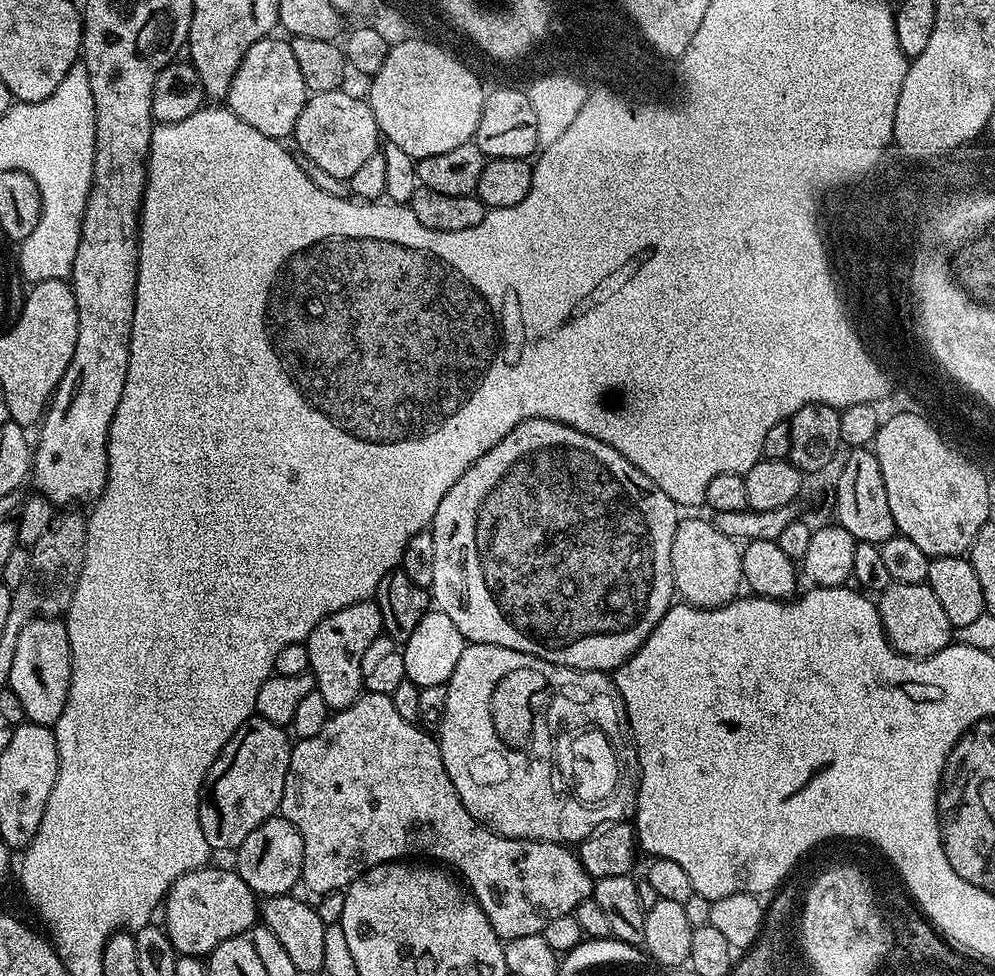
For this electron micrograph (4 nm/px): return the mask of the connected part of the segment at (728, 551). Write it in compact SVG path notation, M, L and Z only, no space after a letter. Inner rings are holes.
M681 519L677 523L674 542L670 546L670 566L672 567L672 583L679 599L683 603L693 604L695 608L721 608L723 604L728 604L741 595L744 584L741 545L729 536L725 529L716 528L711 519Z

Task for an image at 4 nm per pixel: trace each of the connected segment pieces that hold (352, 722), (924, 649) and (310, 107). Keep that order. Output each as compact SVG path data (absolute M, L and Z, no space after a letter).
M365 691L349 708L333 711L329 715L326 726L322 726L322 730L318 730L314 738L297 739L293 743L279 815L290 821L298 830L298 834L302 834L304 857L300 878L303 887L308 887L310 891L316 892L315 894L338 892L347 889L348 885L353 884L368 868L389 862L400 862L405 858L427 858L441 865L449 864L449 866L444 866L449 869L457 868L460 871L459 879L480 903L486 918L490 918L490 926L494 926L494 930L503 941L522 938L526 934L541 934L545 926L554 922L554 918L573 915L576 908L591 897L594 887L594 879L583 868L579 855L566 844L555 844L549 840L515 840L512 836L501 836L500 833L493 832L491 828L481 824L479 820L475 820L466 810L466 806L462 806L462 798L458 798L458 790L454 790L454 782L450 782L450 774L446 774L439 743L433 737L431 740L427 735L431 736L423 727L417 726L413 721L402 718L402 714L398 714L389 693Z
M893 582L889 584L886 591L879 593L878 607L884 627L884 636L888 639L888 643L892 645L892 648L896 652L901 652L903 656L915 656L917 658L933 656L953 643L954 629L950 618L946 618L946 610L942 610L937 596L934 595L934 590L930 590L927 582L922 584L898 584Z
M337 90L309 95L302 114L298 114L295 140L295 147L314 166L322 166L332 177L347 181L381 147L382 133L367 99L360 97L359 100L348 90Z

